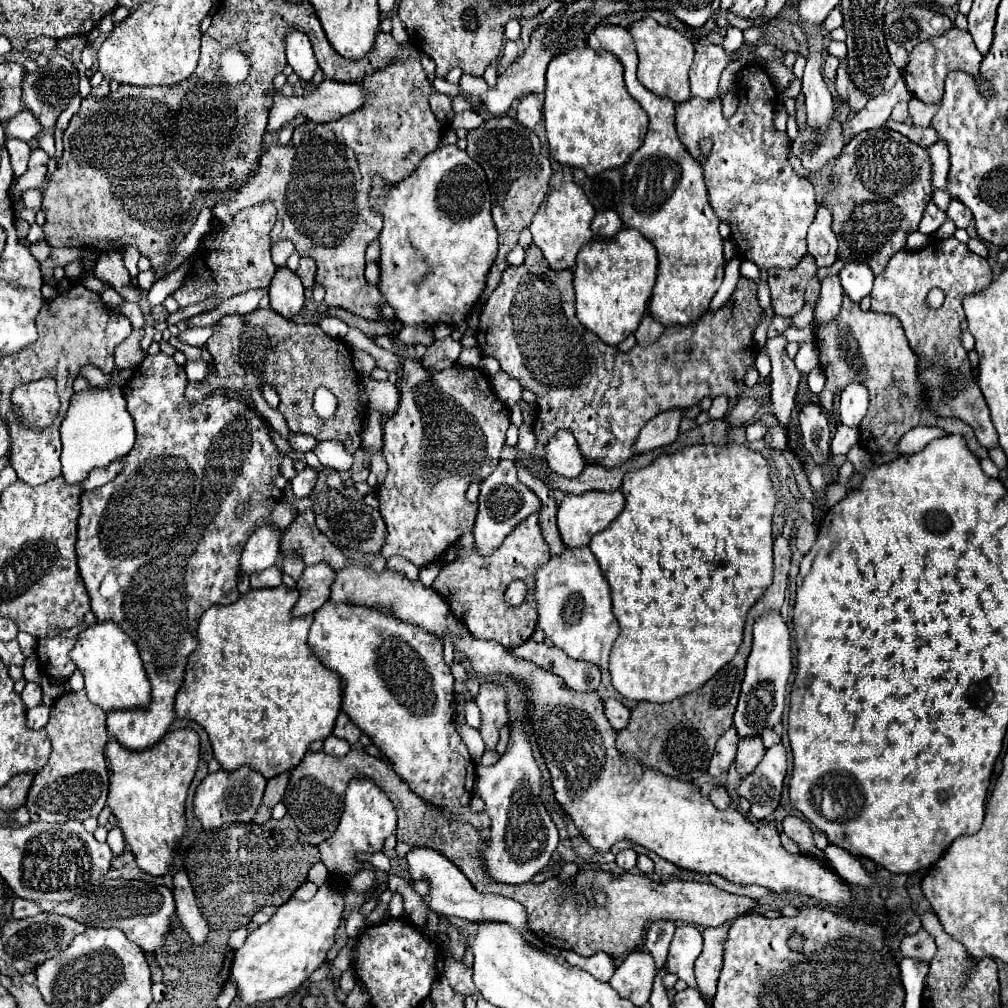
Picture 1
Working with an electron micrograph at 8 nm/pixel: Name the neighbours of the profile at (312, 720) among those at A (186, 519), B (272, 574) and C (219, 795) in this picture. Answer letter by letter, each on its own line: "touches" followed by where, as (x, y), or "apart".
A: touches (196, 648)
B: touches (266, 587)
C: touches (250, 767)

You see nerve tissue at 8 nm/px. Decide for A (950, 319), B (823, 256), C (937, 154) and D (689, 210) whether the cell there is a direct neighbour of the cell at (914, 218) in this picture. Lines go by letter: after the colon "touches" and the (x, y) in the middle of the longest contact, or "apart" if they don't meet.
A: touches (895, 252)
B: touches (831, 228)
C: touches (931, 168)
D: apart

